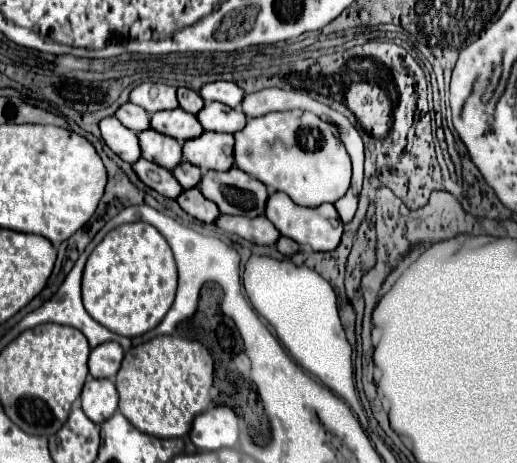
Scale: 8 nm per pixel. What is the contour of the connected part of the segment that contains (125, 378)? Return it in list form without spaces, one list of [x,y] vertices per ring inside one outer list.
[[[172,335],[156,337],[126,351],[116,375],[122,415],[136,429],[162,439],[188,435],[194,417],[210,407],[212,383],[214,363],[208,349],[198,341]]]

